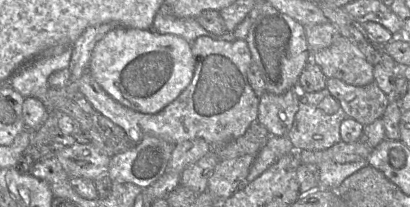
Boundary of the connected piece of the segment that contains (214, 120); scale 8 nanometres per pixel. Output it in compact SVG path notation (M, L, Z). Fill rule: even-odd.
M199 37L191 44L191 49L195 59L195 70L190 84L177 98L156 114L143 114L119 104L100 87L89 72L82 75L79 81L79 91L95 111L122 128L126 137L134 143L140 142L145 136L156 136L173 145L186 140L203 139L212 148L221 147L245 134L249 126L257 122L259 98L247 78L248 69L252 64L252 56L246 41L238 39L218 41L209 37Z

